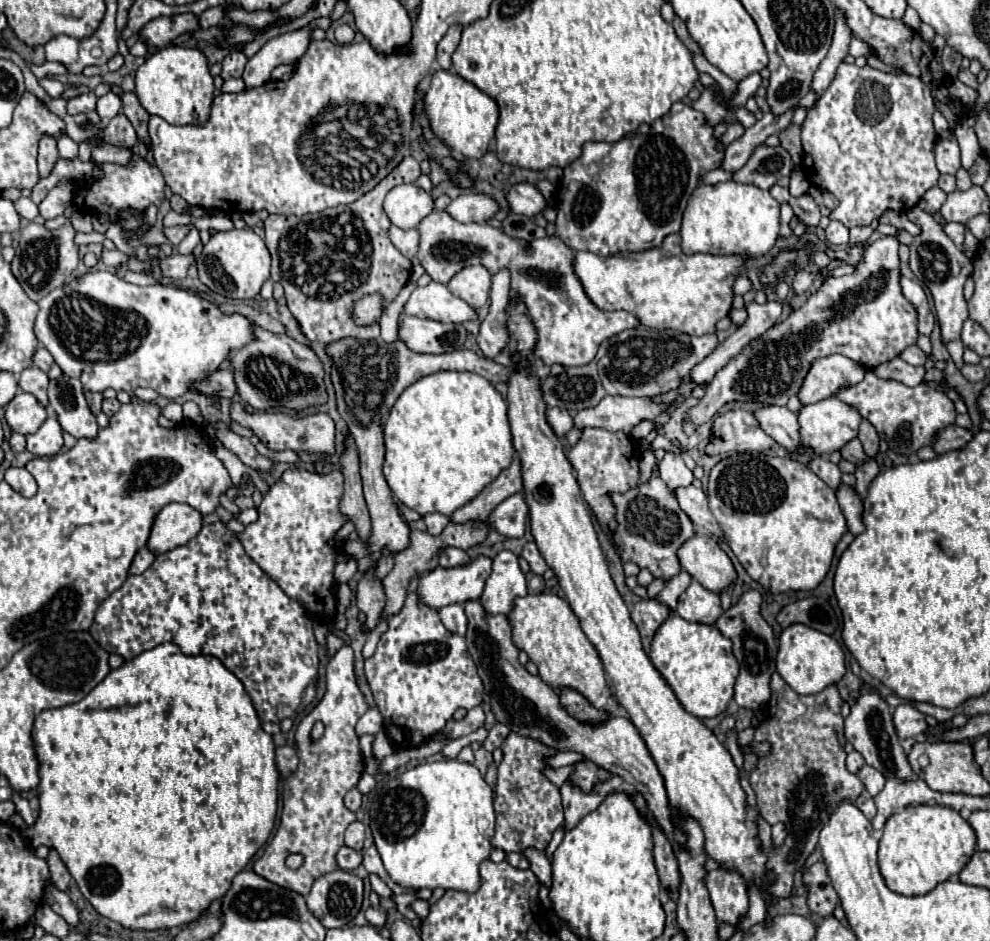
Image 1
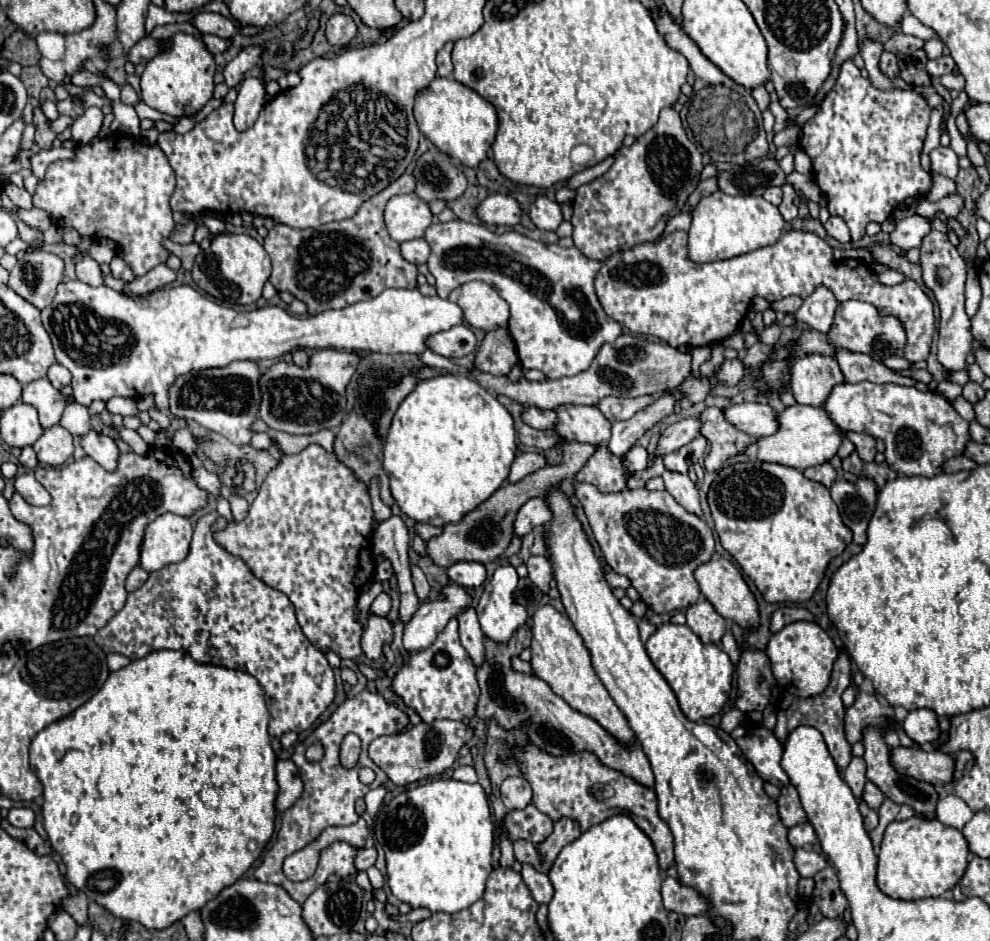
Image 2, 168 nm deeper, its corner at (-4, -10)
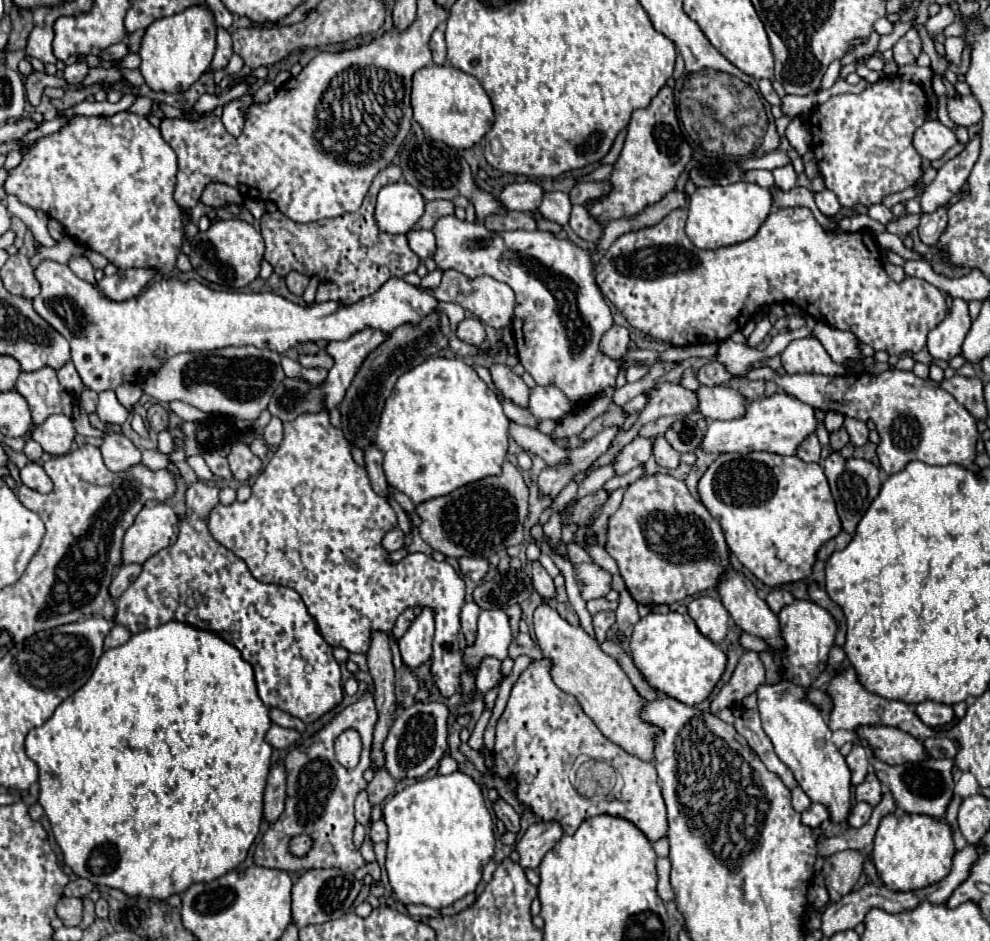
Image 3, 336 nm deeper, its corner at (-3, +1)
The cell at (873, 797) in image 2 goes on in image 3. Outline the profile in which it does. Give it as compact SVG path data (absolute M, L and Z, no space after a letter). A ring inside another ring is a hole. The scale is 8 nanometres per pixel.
M875 772L867 774L865 782L855 788L855 798L857 802L867 802L871 806L877 806L881 802L881 782Z

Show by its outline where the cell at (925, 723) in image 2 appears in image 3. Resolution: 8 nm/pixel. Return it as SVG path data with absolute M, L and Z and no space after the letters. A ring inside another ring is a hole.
M931 700L917 704L915 712L921 718L921 722L925 722L931 728L949 724L953 720L953 716L955 716L953 708L949 704L939 704L939 702L931 702Z

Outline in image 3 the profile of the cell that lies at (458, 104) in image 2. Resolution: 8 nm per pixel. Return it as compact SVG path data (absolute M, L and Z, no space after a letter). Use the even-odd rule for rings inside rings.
M431 64L413 74L411 108L413 118L423 128L425 136L441 140L451 148L465 150L479 144L493 126L493 108L479 80L453 68L451 64Z

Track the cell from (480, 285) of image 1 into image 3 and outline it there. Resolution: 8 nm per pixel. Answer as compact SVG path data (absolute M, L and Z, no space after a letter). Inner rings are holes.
M445 272L443 274L443 280L441 284L435 288L435 290L420 289L426 293L431 294L437 300L443 300L443 302L455 302L459 306L463 306L465 310L473 312L481 322L485 322L487 326L493 326L493 328L505 328L511 324L511 318L513 318L513 308L515 308L515 292L507 286L507 284L501 284L489 276L479 276L479 278L467 278L467 276L461 276L461 272Z

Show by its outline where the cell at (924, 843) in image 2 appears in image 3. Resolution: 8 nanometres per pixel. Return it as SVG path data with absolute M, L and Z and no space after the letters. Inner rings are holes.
M889 814L879 824L871 856L877 876L889 890L909 892L943 880L951 870L953 854L953 830L947 822L919 814Z

